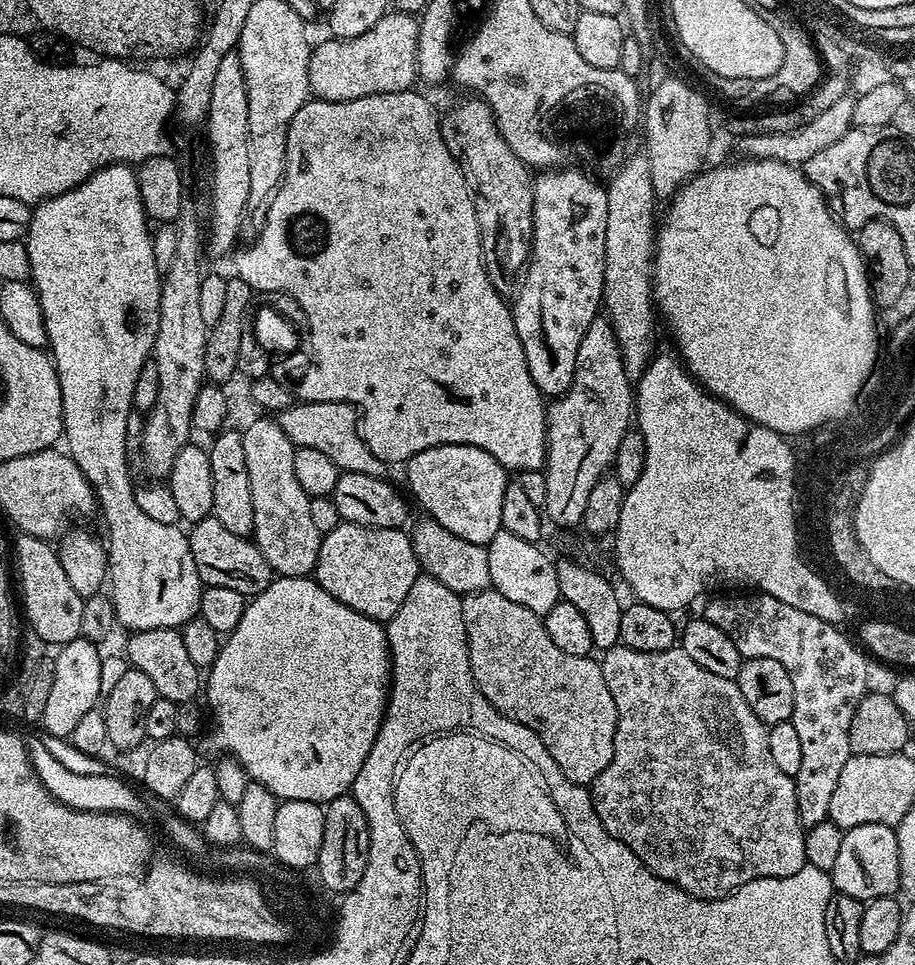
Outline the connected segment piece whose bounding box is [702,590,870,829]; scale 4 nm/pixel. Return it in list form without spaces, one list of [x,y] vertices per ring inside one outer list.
[[[748,590],[745,593],[745,596],[705,599],[702,616],[714,622],[718,630],[730,634],[730,642],[738,646],[741,657],[769,656],[786,666],[790,682],[794,682],[791,721],[802,745],[802,770],[794,777],[798,818],[805,829],[810,829],[828,819],[834,786],[838,786],[842,766],[846,766],[853,755],[848,737],[850,718],[854,718],[858,702],[862,702],[870,688],[869,657],[855,643],[852,645],[837,625],[814,618],[814,614],[806,614],[806,610],[786,606],[784,600],[765,592]]]

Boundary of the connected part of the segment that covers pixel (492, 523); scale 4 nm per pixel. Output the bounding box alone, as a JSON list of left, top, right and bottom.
[407,444,510,546]

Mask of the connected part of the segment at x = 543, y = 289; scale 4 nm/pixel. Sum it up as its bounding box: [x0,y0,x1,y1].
[511,166,607,398]

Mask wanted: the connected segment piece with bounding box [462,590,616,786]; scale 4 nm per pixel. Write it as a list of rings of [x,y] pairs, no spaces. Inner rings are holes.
[[[494,590],[472,592],[465,595],[462,599],[462,618],[466,622],[470,670],[474,674],[474,682],[478,686],[478,690],[482,690],[482,694],[486,694],[488,701],[503,716],[534,730],[534,734],[540,736],[546,750],[550,750],[550,758],[554,758],[554,762],[558,762],[562,774],[566,774],[566,778],[570,778],[570,782],[591,786],[594,778],[598,778],[598,774],[602,774],[602,770],[606,770],[606,766],[610,766],[610,758],[614,758],[614,734],[616,733],[614,698],[610,698],[610,686],[606,686],[606,678],[602,678],[599,659],[593,658],[591,655],[565,654],[562,650],[558,650],[558,646],[554,646],[554,642],[550,639],[550,634],[546,634],[546,626],[541,616],[534,614],[534,610],[530,610],[526,606],[518,606],[518,602],[510,602],[510,598],[505,598]]]

